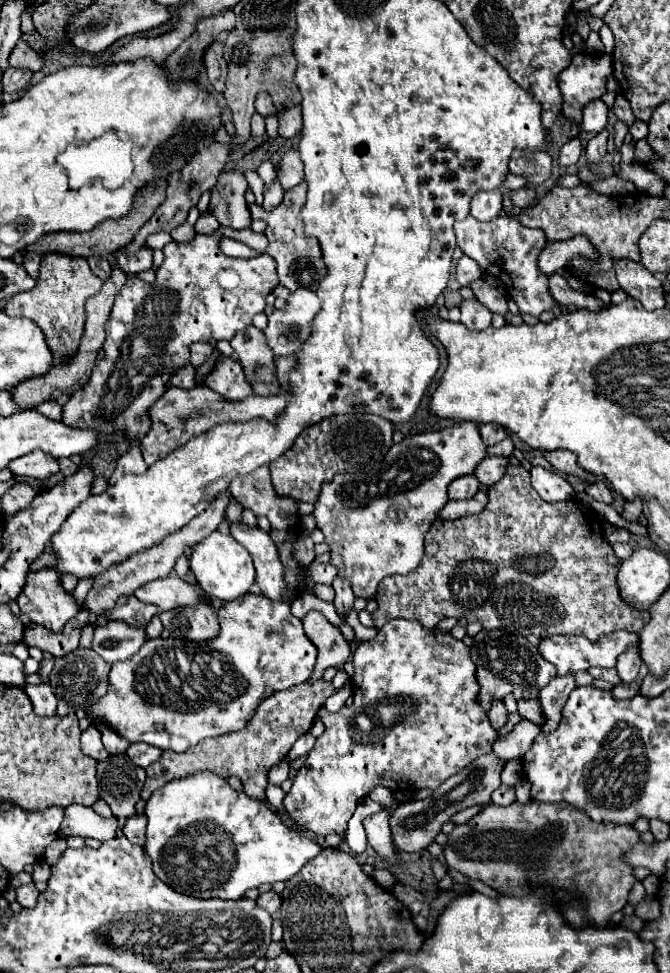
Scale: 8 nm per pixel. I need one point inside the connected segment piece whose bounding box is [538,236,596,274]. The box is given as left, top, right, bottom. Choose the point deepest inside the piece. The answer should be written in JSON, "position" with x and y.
{"position":[554,256]}

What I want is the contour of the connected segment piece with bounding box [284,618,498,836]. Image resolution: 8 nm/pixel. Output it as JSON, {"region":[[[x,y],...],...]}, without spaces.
{"region":[[[398,618],[398,620],[390,620],[388,624],[384,624],[384,628],[376,634],[376,638],[372,640],[364,640],[364,642],[358,642],[356,644],[356,650],[352,656],[352,663],[354,665],[354,675],[351,677],[351,683],[354,686],[353,690],[353,704],[352,706],[346,706],[344,710],[336,712],[336,714],[330,714],[326,710],[320,710],[318,716],[320,720],[324,722],[324,726],[328,726],[324,730],[322,736],[316,738],[316,744],[314,748],[310,750],[302,770],[298,772],[298,776],[294,778],[294,784],[292,784],[292,790],[286,794],[286,802],[284,802],[284,808],[286,812],[296,820],[298,826],[302,826],[304,830],[316,834],[316,836],[328,836],[330,832],[338,832],[338,834],[346,834],[346,826],[348,826],[348,820],[352,818],[356,806],[358,806],[358,800],[362,800],[374,786],[386,786],[386,788],[392,788],[398,790],[398,788],[414,788],[414,790],[420,790],[420,788],[432,788],[436,790],[444,780],[448,780],[450,776],[458,774],[460,767],[465,767],[475,760],[477,757],[489,753],[492,751],[492,744],[496,742],[498,734],[496,730],[490,726],[490,720],[484,712],[484,708],[480,708],[480,702],[478,702],[478,680],[476,680],[476,666],[474,662],[470,660],[470,648],[462,642],[462,640],[456,640],[448,630],[436,630],[436,628],[424,628],[418,620],[404,620],[404,618]]]}

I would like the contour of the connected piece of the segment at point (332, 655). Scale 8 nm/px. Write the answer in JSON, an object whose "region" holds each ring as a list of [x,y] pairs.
{"region":[[[310,612],[304,620],[304,632],[312,640],[312,644],[318,648],[318,662],[314,668],[309,682],[322,678],[324,670],[328,666],[340,668],[350,656],[350,644],[348,640],[340,634],[336,626],[332,626],[322,612]]]}

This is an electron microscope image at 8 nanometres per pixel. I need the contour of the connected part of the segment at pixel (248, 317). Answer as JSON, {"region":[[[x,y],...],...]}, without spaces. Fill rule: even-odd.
{"region":[[[220,228],[214,234],[196,234],[192,242],[170,242],[164,246],[164,262],[156,270],[156,282],[146,284],[144,280],[132,276],[122,286],[116,302],[112,306],[112,314],[108,318],[106,328],[106,342],[104,342],[104,358],[96,360],[90,380],[72,394],[68,404],[64,404],[64,418],[62,422],[74,428],[94,430],[98,434],[100,444],[106,442],[114,434],[124,434],[126,440],[142,440],[148,434],[150,420],[148,420],[148,406],[152,406],[168,388],[168,380],[176,370],[188,364],[188,346],[196,340],[204,342],[218,342],[218,340],[232,340],[232,336],[248,326],[252,326],[252,316],[264,312],[266,296],[276,288],[276,262],[266,252],[254,258],[230,258],[220,250],[222,238],[240,240],[242,244],[254,250],[266,250],[268,240],[264,234],[256,234],[254,230],[232,230]]]}

